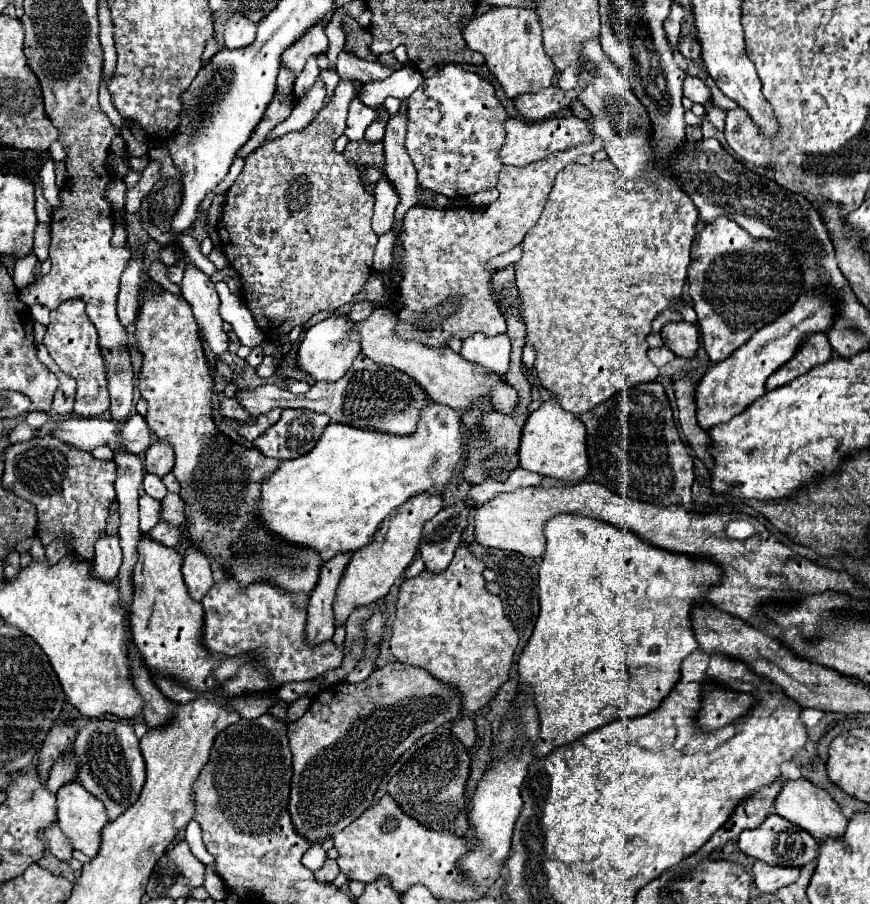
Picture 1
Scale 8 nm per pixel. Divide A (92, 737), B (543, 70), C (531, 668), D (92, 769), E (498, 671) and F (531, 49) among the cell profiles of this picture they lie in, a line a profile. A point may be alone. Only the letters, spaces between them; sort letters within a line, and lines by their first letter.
A D
B F
C
E

